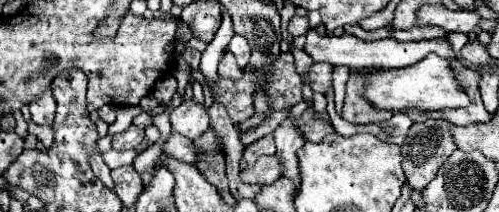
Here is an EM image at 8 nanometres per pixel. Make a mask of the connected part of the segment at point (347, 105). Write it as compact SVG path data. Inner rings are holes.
M352 72L346 84L346 100L344 100L344 108L340 116L352 124L372 124L372 122L390 120L392 112L372 110L372 106L368 106L368 102L360 98L360 74Z

